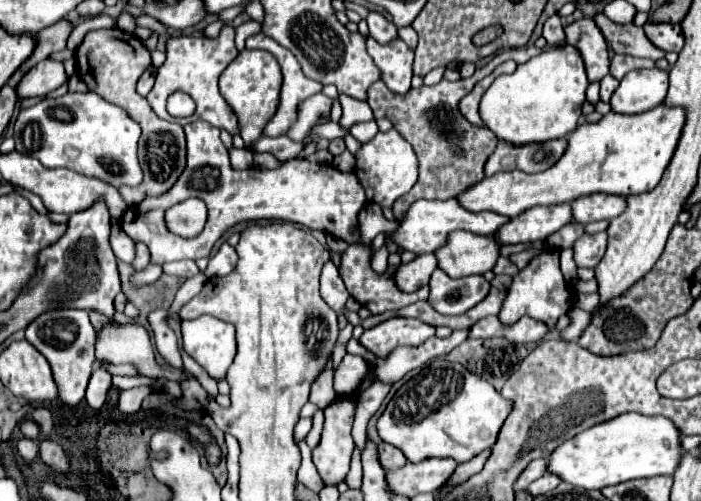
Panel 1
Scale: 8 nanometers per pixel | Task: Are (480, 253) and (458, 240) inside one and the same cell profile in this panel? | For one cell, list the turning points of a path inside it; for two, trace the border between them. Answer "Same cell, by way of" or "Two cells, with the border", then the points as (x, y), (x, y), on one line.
Same cell, by way of (469, 245)

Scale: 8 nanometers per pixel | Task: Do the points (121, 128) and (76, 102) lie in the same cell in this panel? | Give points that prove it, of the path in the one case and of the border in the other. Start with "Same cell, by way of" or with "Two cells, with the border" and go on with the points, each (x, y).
Same cell, by way of (91, 127)

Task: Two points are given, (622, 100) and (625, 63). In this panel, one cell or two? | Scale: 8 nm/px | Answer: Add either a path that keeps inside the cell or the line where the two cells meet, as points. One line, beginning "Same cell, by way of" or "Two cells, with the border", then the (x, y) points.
Two cells, with the border (620, 82), (621, 79), (623, 79), (623, 77), (625, 77), (625, 75), (629, 73), (629, 71), (652, 69), (653, 67), (656, 67)

